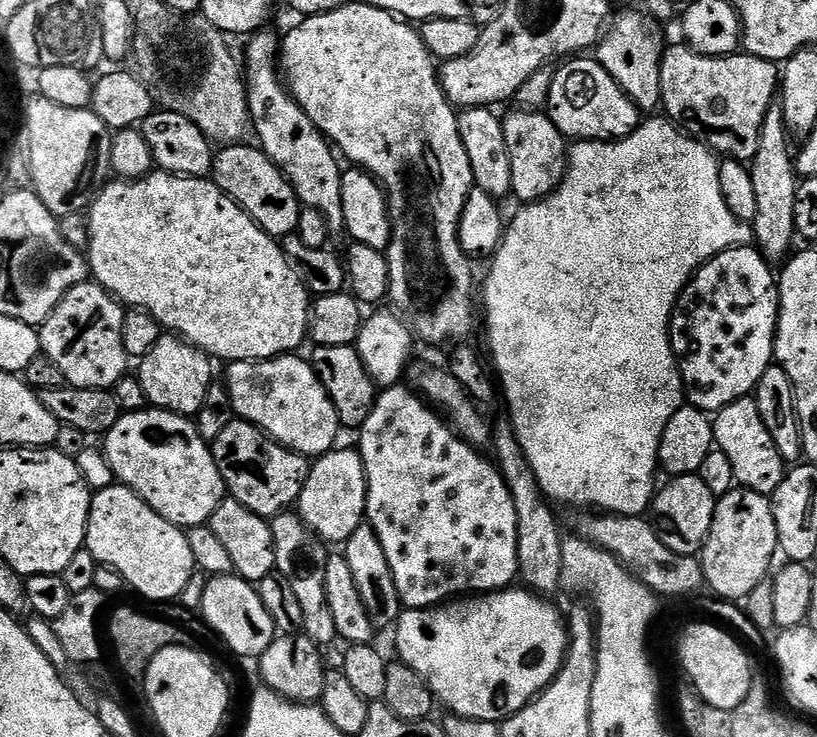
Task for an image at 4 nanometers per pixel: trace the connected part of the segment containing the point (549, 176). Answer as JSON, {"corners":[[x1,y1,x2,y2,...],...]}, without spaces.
{"corners":[[515,110,509,116,503,117,504,133,506,134,506,150,510,154,510,182,511,195,517,196,520,202,541,200,544,196,556,191,568,169,569,141,554,126,554,122,547,114,540,110]]}

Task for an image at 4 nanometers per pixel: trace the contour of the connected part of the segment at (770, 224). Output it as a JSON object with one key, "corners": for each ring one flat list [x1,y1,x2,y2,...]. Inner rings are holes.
{"corners":[[777,98,767,108,759,134,758,150,750,161,751,178,758,208,755,218,750,222,755,245,760,254,770,262,777,262,790,248,792,238,796,236,794,220,794,202,797,200,798,176,795,171,790,138,785,126,785,114]]}

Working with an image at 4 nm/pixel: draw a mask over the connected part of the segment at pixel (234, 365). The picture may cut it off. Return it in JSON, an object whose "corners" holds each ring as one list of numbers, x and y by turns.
{"corners":[[289,354,277,356,274,360,237,360,229,363,228,380,226,387,228,397,232,403,232,411,237,417,253,424,255,428,261,428,267,436,271,436,278,444,292,452,298,452,301,456,315,458,331,452,337,447,336,435,342,432,340,419,318,378,318,374,312,369,307,359,299,360,299,355]]}

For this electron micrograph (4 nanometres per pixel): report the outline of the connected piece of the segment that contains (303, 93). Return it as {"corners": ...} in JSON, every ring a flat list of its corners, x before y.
{"corners":[[349,2,346,6,342,6,338,10,330,10,329,12,323,12,317,16,309,16,299,21,301,24,297,28,292,28,288,33,283,33,282,43,280,45,280,54,278,57,279,67,282,69,283,79,286,81,286,87,291,92,293,98,298,102,298,106,302,106,302,110,306,114,306,118,310,118,310,122,314,122,314,126,319,132,323,134,335,147,338,149,339,155,343,157,349,165,357,168,364,169,369,176,373,176,380,184,381,188,384,189,385,196,388,197,388,216,392,220,392,237,388,243,386,249,386,255,388,257,388,265,390,266,390,290,388,291,390,297,390,304,393,309,406,321,409,328,412,329,413,333,417,337,420,336,428,344,448,344,451,345,453,342,464,342,469,339,467,337,472,332,472,327,476,324,476,308,478,312,478,304,472,301,472,264,473,261,464,253,462,246,460,245,460,239,458,238,458,226,460,225,460,219,462,218,462,210,466,206,466,198,471,194,474,187,472,182,472,171,470,170,470,158,466,158,466,146,462,146,462,134,458,134,458,112,453,104,448,100,447,94,444,92,444,87,440,84,440,74,438,71,437,61,430,54,430,50,426,50,426,46,422,42,419,31,411,23,405,22,401,17,393,16,391,12,382,10,381,8,375,8,370,6,367,2]]}

